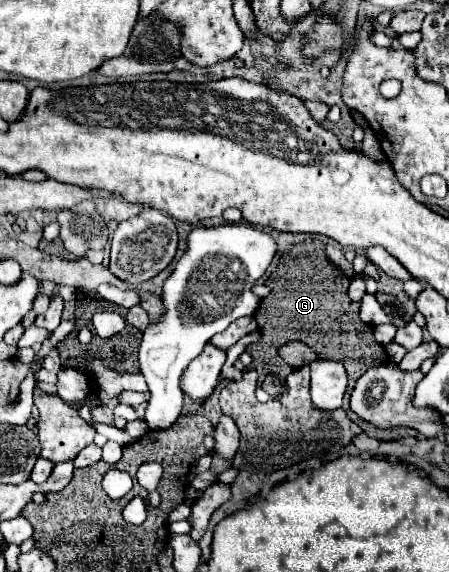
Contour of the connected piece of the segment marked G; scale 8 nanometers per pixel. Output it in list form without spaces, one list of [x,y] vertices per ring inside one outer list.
[[[308,239],[292,245],[278,267],[266,279],[270,295],[260,301],[256,311],[256,323],[262,331],[260,343],[250,345],[246,351],[254,357],[250,369],[256,369],[264,379],[270,371],[280,373],[280,345],[288,341],[306,343],[320,359],[336,359],[348,369],[350,383],[354,383],[370,365],[386,363],[386,349],[374,339],[372,325],[360,319],[360,303],[348,297],[348,279],[328,263],[324,253],[324,243],[318,239]]]

